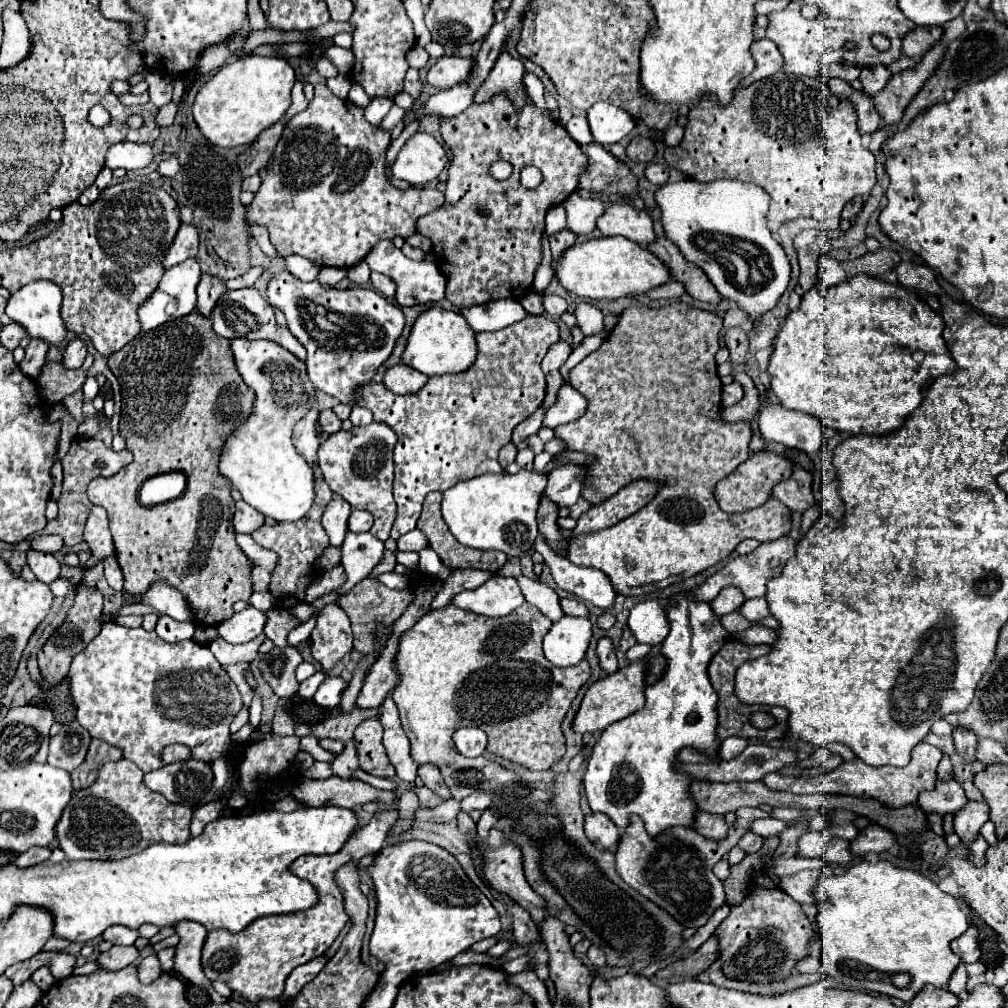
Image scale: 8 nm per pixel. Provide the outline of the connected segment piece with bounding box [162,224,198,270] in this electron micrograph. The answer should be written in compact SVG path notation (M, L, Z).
M182 224L172 246L168 248L168 252L162 260L162 266L164 266L164 270L168 270L188 258L194 258L196 252L198 252L198 232L190 224Z

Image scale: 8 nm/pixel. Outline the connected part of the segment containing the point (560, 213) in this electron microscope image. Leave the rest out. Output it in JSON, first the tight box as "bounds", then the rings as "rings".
{"bounds":[546,204,566,234],"rings":[[[558,204],[550,208],[550,212],[546,214],[546,234],[556,234],[564,228],[566,228],[566,210],[564,204]]]}

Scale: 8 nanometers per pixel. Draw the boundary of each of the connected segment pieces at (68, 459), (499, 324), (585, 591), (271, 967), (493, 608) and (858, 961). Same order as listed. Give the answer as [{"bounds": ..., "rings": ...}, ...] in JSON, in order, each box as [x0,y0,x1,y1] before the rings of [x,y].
[{"bounds":[37,438,132,546],"rings":[[[76,438],[72,442],[70,452],[62,458],[62,466],[64,466],[64,484],[62,484],[62,496],[60,496],[60,512],[58,518],[47,523],[44,530],[37,535],[54,534],[60,536],[64,540],[66,546],[76,546],[82,542],[82,530],[86,524],[86,518],[90,514],[92,504],[88,502],[86,496],[86,486],[98,478],[98,476],[114,476],[116,472],[120,472],[126,464],[130,464],[132,456],[128,450],[122,452],[114,452],[112,448],[108,448],[102,440],[98,438]]]},{"bounds":[462,300,528,334],"rings":[[[496,300],[496,302],[488,302],[484,306],[464,308],[462,316],[468,320],[472,330],[478,334],[478,332],[502,330],[518,320],[524,320],[528,316],[528,312],[516,300]]]},{"bounds":[534,534,616,608],"rings":[[[538,534],[534,543],[535,550],[542,554],[545,563],[550,568],[554,582],[562,590],[566,590],[582,600],[588,600],[598,608],[610,608],[614,604],[616,592],[610,584],[610,578],[602,570],[572,564],[568,558],[554,552],[546,544],[546,540],[542,540],[542,534]]]},{"bounds":[202,810,398,1006],"rings":[[[390,810],[384,814],[374,814],[372,822],[362,826],[338,854],[334,856],[302,856],[290,868],[296,876],[310,880],[318,892],[320,902],[306,910],[290,916],[264,916],[254,920],[250,928],[244,928],[238,934],[226,930],[214,930],[206,936],[206,944],[202,950],[202,968],[210,980],[222,980],[228,988],[240,994],[250,1004],[258,1006],[262,1000],[276,1000],[282,996],[282,988],[286,986],[286,976],[290,972],[326,952],[326,942],[334,942],[344,926],[350,922],[346,910],[342,906],[342,890],[334,880],[334,872],[342,868],[346,862],[356,862],[366,854],[372,854],[382,848],[388,828],[396,822],[398,810]]]},{"bounds":[454,578,524,618],"rings":[[[490,578],[476,590],[460,592],[454,600],[454,606],[462,610],[470,610],[476,614],[484,614],[490,618],[506,616],[524,604],[524,596],[520,592],[516,578]]]},{"bounds":[812,862,968,1002],"rings":[[[866,862],[852,866],[844,876],[822,876],[812,895],[820,912],[816,923],[824,944],[824,970],[828,976],[852,990],[878,992],[910,1002],[926,984],[946,986],[960,958],[950,950],[950,942],[968,930],[968,918],[954,896],[942,892],[932,880],[916,870],[898,868],[890,862]]]}]

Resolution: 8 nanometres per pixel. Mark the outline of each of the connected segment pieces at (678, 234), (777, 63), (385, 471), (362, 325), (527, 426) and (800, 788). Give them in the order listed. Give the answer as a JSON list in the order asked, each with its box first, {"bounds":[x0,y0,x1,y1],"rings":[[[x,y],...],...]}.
[{"bounds":[656,180,788,324],"rings":[[[682,180],[676,184],[664,184],[656,192],[656,202],[662,210],[662,226],[666,238],[680,248],[686,260],[698,264],[698,268],[704,270],[708,280],[726,300],[736,302],[746,312],[750,324],[758,324],[766,312],[776,308],[788,288],[788,258],[784,254],[784,248],[772,238],[772,232],[766,226],[770,198],[760,186],[738,180],[716,180],[712,184]]]},{"bounds":[742,38,784,86],"rings":[[[768,38],[756,40],[752,44],[752,56],[756,60],[756,68],[754,68],[754,72],[750,76],[746,76],[742,80],[742,86],[750,86],[750,84],[754,84],[754,82],[782,70],[782,64],[784,64],[782,54],[778,52],[776,44],[772,40],[768,40]]]},{"bounds":[318,422,398,542],"rings":[[[372,422],[364,428],[352,428],[348,432],[340,430],[338,434],[328,436],[318,450],[318,466],[330,490],[342,496],[352,508],[372,512],[374,526],[370,528],[370,532],[382,542],[390,538],[390,528],[396,518],[396,504],[392,498],[392,476],[394,476],[392,454],[396,442],[398,436],[394,430],[390,430],[388,424]]]},{"bounds":[266,270,404,406],"rings":[[[288,270],[276,272],[266,286],[266,300],[274,306],[280,308],[288,320],[288,330],[300,340],[300,344],[308,352],[308,376],[314,384],[316,390],[326,392],[334,398],[338,398],[342,404],[354,406],[362,398],[362,386],[370,384],[374,380],[374,374],[378,368],[390,358],[398,338],[404,332],[404,314],[402,310],[386,300],[382,294],[352,286],[348,290],[324,290],[318,280],[314,282],[302,282]]]},{"bounds":[512,408,546,444],"rings":[[[538,408],[538,412],[534,412],[534,416],[530,416],[530,420],[524,420],[522,424],[518,424],[518,428],[514,430],[514,434],[512,434],[512,442],[514,444],[518,444],[518,442],[522,442],[522,440],[526,440],[528,436],[532,436],[532,434],[536,434],[538,430],[540,430],[540,426],[542,426],[542,420],[544,420],[544,414],[546,414],[546,408]]]},{"bounds":[762,742,942,808],"rings":[[[920,742],[912,750],[912,760],[906,768],[894,768],[894,766],[868,766],[866,762],[852,758],[848,762],[842,762],[838,768],[834,768],[828,774],[816,774],[816,776],[784,776],[780,772],[770,772],[762,778],[762,782],[780,792],[792,792],[792,794],[854,794],[854,796],[868,796],[876,798],[882,804],[890,808],[902,808],[906,804],[914,804],[918,800],[918,794],[922,790],[932,790],[936,782],[936,768],[942,758],[942,752],[936,746],[930,746],[926,742]]]}]

